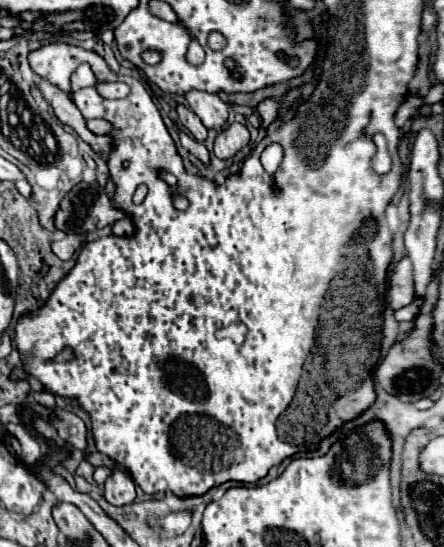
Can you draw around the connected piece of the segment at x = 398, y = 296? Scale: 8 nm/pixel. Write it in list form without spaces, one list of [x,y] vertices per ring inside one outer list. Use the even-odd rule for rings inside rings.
[[[401,259],[391,277],[389,277],[389,305],[393,309],[401,309],[415,299],[415,281],[413,281],[413,265],[409,259]]]

